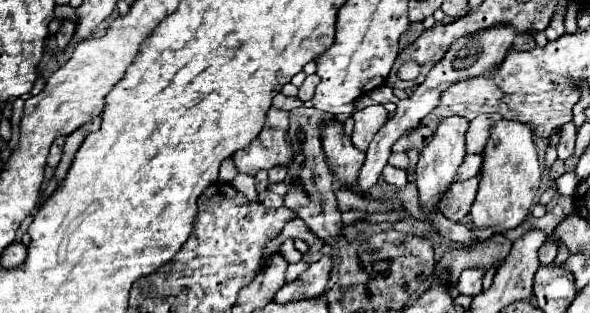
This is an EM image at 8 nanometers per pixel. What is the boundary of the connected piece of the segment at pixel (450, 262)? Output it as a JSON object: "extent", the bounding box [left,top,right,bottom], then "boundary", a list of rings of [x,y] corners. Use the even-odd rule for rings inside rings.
{"extent":[435,234,511,286],"boundary":[[[493,234],[489,240],[479,242],[473,248],[445,252],[441,262],[437,262],[435,274],[437,270],[441,270],[441,266],[449,266],[449,276],[453,278],[453,286],[455,286],[459,274],[465,268],[487,270],[491,266],[501,266],[509,252],[511,252],[511,242],[503,234]]]}

